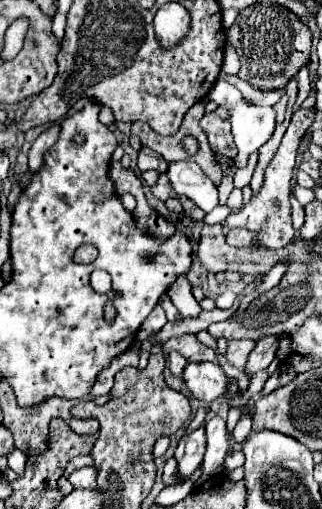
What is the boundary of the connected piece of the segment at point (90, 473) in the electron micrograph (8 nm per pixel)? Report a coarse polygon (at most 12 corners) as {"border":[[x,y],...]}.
{"border":[[96,465],[68,475],[72,485],[96,489]]}

